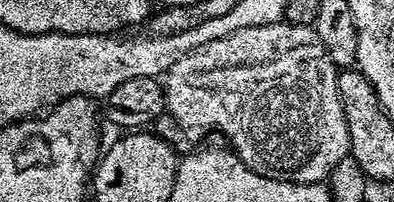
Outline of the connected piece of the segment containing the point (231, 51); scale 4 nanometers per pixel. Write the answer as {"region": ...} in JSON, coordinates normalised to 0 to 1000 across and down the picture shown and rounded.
{"region":[[[713,109],[685,129],[635,129],[624,149],[594,149],[594,168],[574,168],[574,188],[543,188],[543,208],[523,208],[523,228],[503,228],[503,248],[482,248],[472,287],[452,287],[452,307],[442,307],[437,342],[414,381],[411,431],[421,545],[452,594],[467,639],[551,634],[563,668],[579,673],[581,703],[576,708],[609,777],[612,802],[635,842],[652,851],[657,871],[698,891],[734,891],[749,911],[810,911],[830,896],[838,842],[848,842],[850,812],[858,807],[858,782],[886,767],[888,752],[873,530],[853,421],[855,371],[858,342],[838,307],[817,208],[802,178],[799,134],[769,139]]]}

